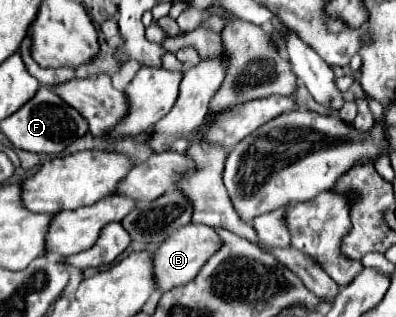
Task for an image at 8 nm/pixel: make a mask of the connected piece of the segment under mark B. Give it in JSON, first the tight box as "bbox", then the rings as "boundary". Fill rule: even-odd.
{"bbox":[156,224,222,292],"boundary":[[[188,224],[178,228],[174,234],[170,234],[156,250],[156,284],[158,292],[166,292],[174,286],[184,286],[186,282],[194,280],[194,276],[200,272],[200,268],[206,264],[210,256],[218,252],[222,246],[220,236],[214,232],[214,228],[204,224]]]}

